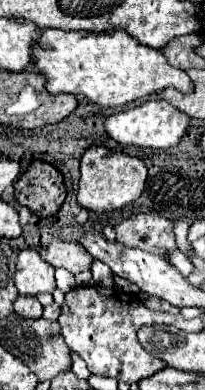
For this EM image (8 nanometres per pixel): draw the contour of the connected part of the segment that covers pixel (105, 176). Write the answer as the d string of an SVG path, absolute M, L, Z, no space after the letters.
M90 146L80 158L80 184L78 184L78 204L94 212L118 210L134 202L146 182L146 164L140 158L112 152L104 146Z

